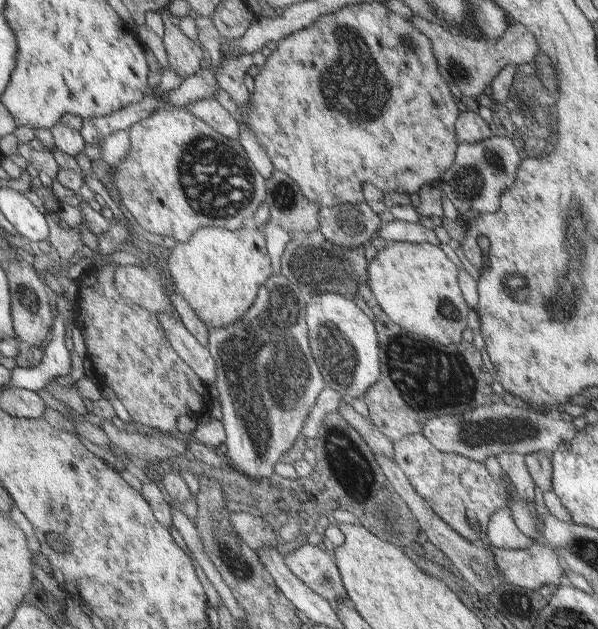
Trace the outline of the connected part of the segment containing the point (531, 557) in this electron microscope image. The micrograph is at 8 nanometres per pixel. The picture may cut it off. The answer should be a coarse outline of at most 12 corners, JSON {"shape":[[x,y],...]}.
{"shape":[[535,540],[525,550],[491,547],[499,579],[522,589],[557,584],[559,555]]}

